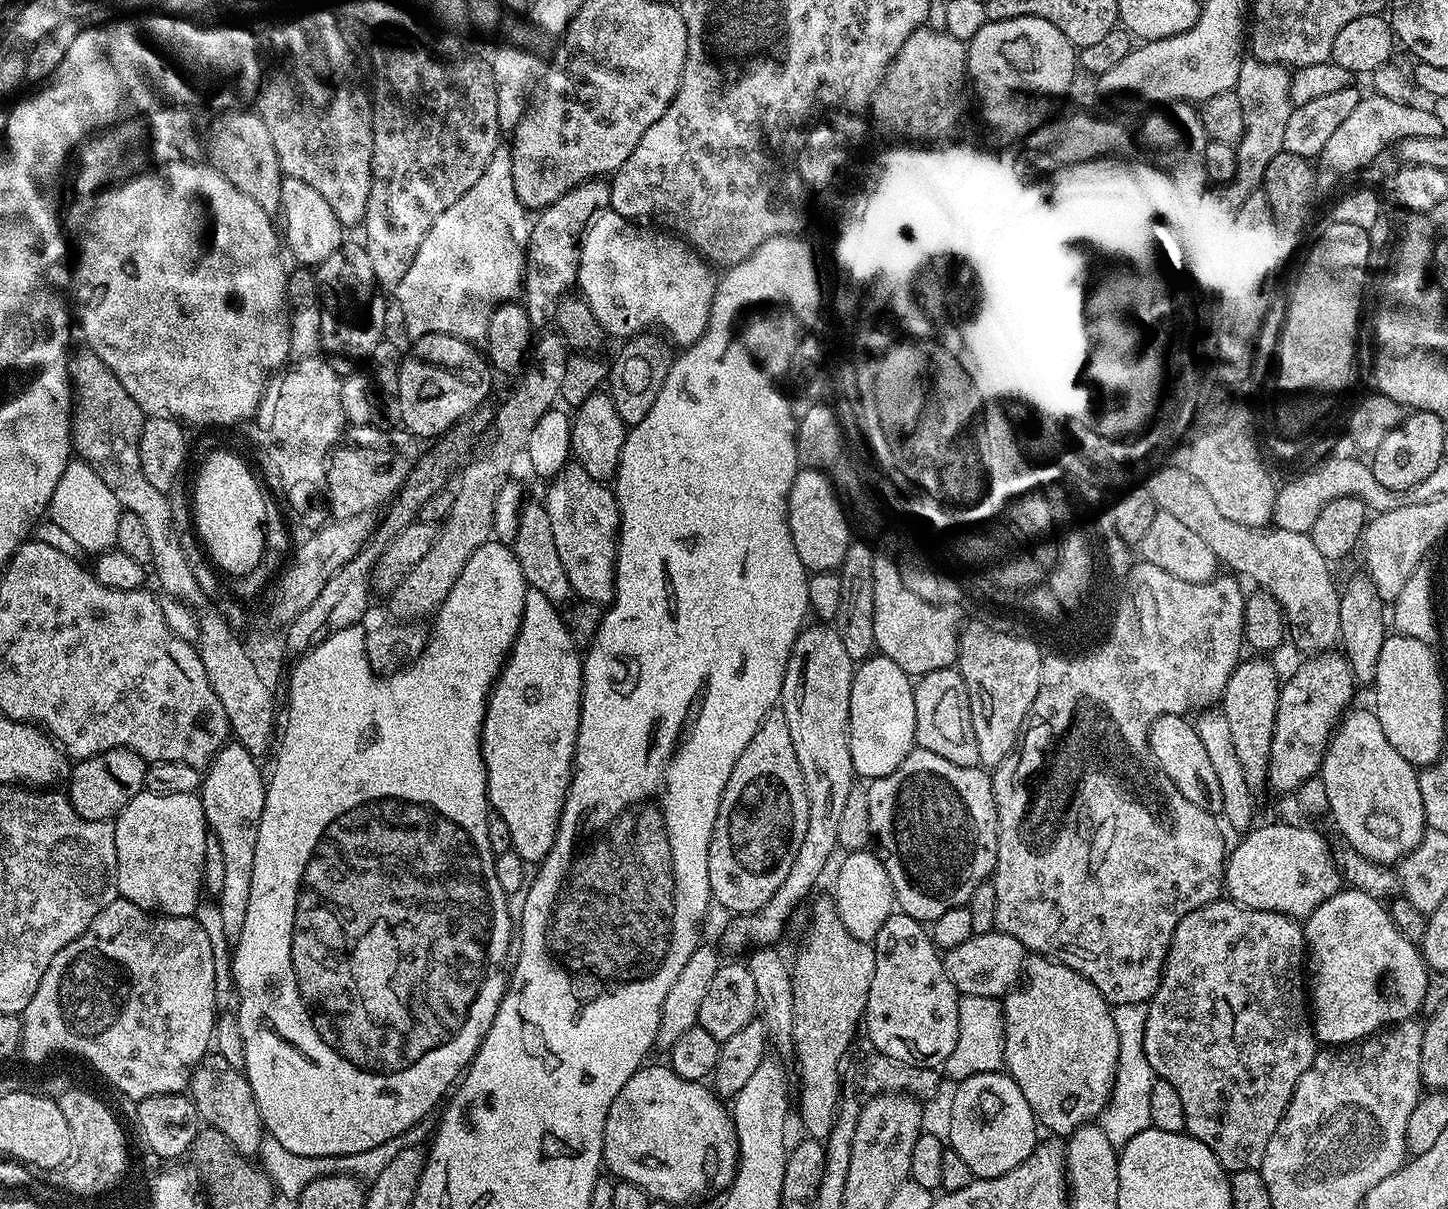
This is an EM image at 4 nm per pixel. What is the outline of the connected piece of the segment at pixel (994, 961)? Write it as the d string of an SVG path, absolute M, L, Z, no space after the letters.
M978 932L973 934L962 946L947 949L942 956L946 974L950 974L950 982L954 982L957 992L961 996L995 996L1003 998L1021 983L1026 963L1026 949L1018 938L1010 938L1005 932Z

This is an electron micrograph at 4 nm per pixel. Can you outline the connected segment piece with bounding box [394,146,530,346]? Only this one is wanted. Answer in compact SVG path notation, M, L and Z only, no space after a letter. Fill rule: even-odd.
M498 147L486 162L482 178L454 206L438 214L422 238L410 270L394 289L410 337L448 334L475 346L483 342L494 309L521 295L529 227L529 213L514 194L511 147Z

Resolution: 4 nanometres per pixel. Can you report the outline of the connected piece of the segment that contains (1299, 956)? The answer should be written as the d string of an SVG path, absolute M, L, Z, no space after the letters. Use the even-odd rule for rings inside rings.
M1227 898L1190 910L1174 930L1160 985L1147 1005L1146 1058L1157 1077L1178 1090L1186 1109L1188 1135L1210 1146L1229 1174L1260 1169L1294 1086L1318 1051L1306 1003L1306 945L1301 921L1286 914L1243 908Z

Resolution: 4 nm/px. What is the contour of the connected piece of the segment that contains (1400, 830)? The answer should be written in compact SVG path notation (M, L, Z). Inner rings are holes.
M1360 708L1357 712L1352 710L1345 715L1324 751L1318 778L1324 783L1328 799L1327 811L1332 812L1337 830L1344 835L1347 847L1362 858L1373 860L1381 866L1392 866L1422 842L1426 831L1426 810L1422 806L1422 790L1418 790L1420 777L1413 764L1406 762L1406 758L1402 758L1402 754L1398 754L1398 750L1390 746L1375 711L1368 709L1367 712Z

